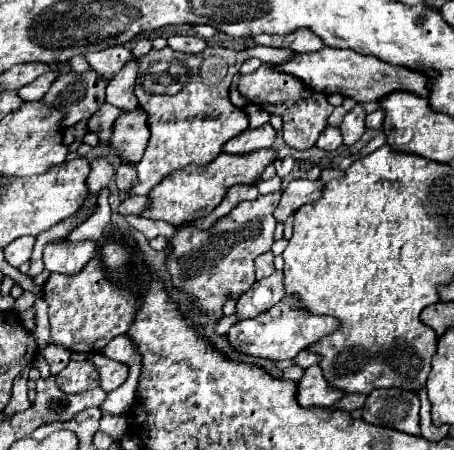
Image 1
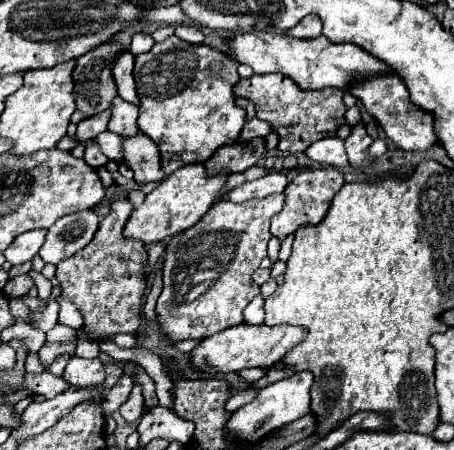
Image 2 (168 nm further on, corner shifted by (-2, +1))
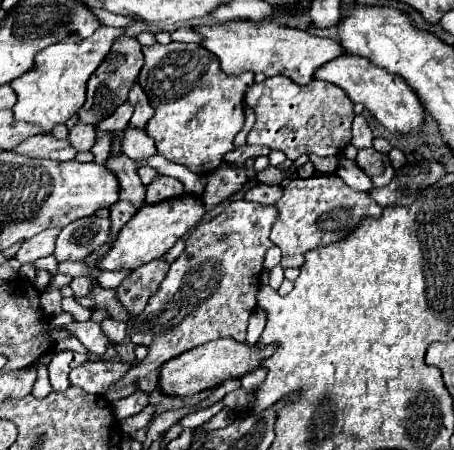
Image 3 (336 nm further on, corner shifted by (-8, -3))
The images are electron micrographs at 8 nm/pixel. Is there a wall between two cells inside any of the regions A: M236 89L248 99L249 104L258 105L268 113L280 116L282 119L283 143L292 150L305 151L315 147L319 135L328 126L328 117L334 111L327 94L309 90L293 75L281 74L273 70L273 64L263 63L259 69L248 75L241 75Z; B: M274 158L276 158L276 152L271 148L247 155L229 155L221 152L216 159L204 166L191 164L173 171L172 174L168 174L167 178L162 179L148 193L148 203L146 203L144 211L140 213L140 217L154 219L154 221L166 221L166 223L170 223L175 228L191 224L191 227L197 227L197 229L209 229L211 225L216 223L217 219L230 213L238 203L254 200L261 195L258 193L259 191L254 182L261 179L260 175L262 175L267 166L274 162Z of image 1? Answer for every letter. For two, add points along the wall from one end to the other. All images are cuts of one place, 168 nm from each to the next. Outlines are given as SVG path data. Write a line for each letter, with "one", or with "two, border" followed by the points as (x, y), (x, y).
A: one
B: two, border (253, 183), (234, 184), (208, 214), (190, 223)

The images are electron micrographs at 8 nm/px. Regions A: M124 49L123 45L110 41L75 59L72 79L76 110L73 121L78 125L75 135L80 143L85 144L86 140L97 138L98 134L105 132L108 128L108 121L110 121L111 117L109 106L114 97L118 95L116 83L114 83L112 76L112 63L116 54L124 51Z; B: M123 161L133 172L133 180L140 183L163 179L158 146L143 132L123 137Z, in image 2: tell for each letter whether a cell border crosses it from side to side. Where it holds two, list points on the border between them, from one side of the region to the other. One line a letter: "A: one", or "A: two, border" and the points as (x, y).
A: two, border (108, 109), (86, 117), (78, 124)
B: one

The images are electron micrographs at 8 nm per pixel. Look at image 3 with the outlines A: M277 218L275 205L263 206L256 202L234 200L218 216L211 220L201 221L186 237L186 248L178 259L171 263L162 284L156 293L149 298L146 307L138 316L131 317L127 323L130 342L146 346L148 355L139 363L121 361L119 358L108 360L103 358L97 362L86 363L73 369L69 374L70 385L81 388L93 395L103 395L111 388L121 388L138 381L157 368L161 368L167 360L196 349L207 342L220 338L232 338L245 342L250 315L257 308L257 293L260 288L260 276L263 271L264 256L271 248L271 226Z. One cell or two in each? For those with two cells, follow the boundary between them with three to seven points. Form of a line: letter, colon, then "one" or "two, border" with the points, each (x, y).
A: two, border (134, 364), (123, 377), (112, 387)

